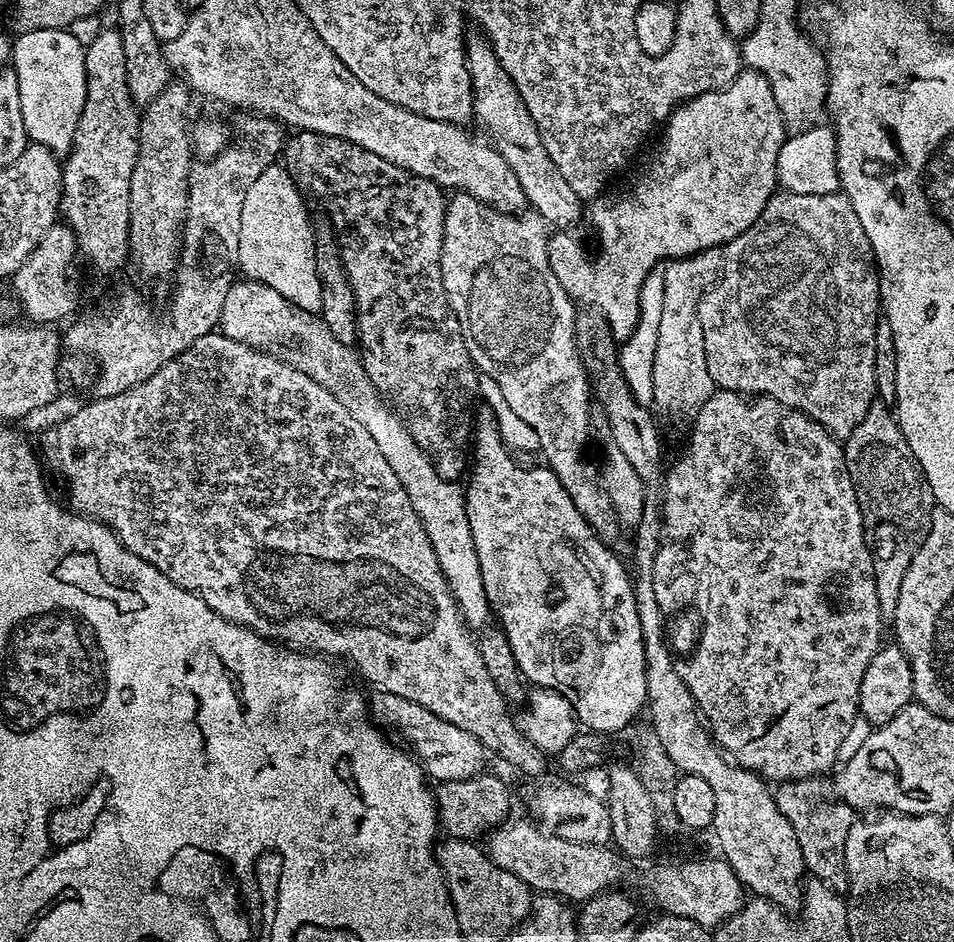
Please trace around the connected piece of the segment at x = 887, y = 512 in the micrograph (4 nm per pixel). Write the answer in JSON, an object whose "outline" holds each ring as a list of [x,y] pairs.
{"outline":[[[877,398],[872,401],[866,410],[866,418],[854,426],[854,434],[843,441],[842,447],[850,482],[862,510],[864,537],[868,539],[868,548],[872,552],[880,614],[881,617],[892,618],[896,614],[902,578],[906,578],[906,570],[910,570],[914,554],[928,535],[938,498],[932,493],[932,485],[918,458],[914,458],[910,442],[906,442],[906,432],[900,429],[893,409],[883,400]]]}

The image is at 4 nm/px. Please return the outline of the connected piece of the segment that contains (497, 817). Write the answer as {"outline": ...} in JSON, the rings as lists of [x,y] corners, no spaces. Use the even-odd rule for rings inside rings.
{"outline":[[[485,770],[478,776],[441,781],[435,787],[437,819],[441,829],[445,829],[451,839],[479,841],[509,819],[512,792],[502,777],[491,776],[490,772]]]}

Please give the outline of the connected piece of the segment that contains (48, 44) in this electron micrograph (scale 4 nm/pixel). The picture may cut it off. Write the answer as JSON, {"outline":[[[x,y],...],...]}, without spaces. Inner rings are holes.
{"outline":[[[30,28],[19,35],[20,40],[11,41],[10,60],[18,66],[18,98],[22,98],[29,141],[46,146],[61,158],[67,157],[76,137],[76,119],[84,105],[85,45],[68,28]]]}

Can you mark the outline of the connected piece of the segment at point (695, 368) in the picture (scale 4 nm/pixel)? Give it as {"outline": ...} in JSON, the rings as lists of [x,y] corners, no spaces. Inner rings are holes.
{"outline":[[[719,247],[706,248],[692,256],[672,258],[663,265],[664,293],[662,294],[662,322],[658,322],[658,350],[654,350],[654,394],[655,407],[669,408],[672,412],[695,413],[710,399],[714,385],[710,370],[706,370],[706,350],[702,338],[702,322],[698,322],[698,306],[702,294],[716,280],[724,261],[723,251]]]}

